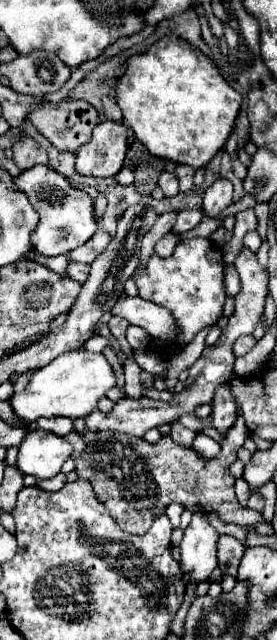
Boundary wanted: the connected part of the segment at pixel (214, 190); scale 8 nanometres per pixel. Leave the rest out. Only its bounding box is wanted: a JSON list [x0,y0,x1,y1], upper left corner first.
[203,178,233,218]

